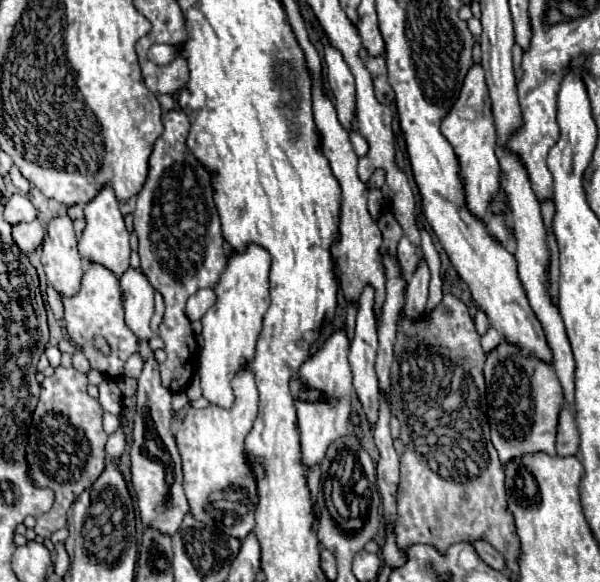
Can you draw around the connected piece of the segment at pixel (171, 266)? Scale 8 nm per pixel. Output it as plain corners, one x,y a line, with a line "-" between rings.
178,109
164,113
162,119
164,133
154,145
148,179
138,193
134,229
140,241
140,271
148,277
148,283
154,287
154,291
162,293
166,305
158,331
166,343
164,351
168,355
160,365
162,385
172,393
180,393
188,389
194,377
200,351
190,327
190,319
184,313
186,301
198,289
216,285
216,281
220,281
220,273
224,273
228,259
224,253
220,219
212,201
210,173
194,159
194,155
186,147
190,121

